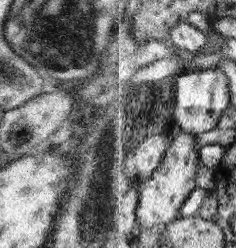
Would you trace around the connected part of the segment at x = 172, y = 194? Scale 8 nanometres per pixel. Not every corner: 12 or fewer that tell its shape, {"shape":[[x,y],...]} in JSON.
{"shape":[[198,135],[172,144],[141,185],[139,232],[171,225],[198,188]]}

